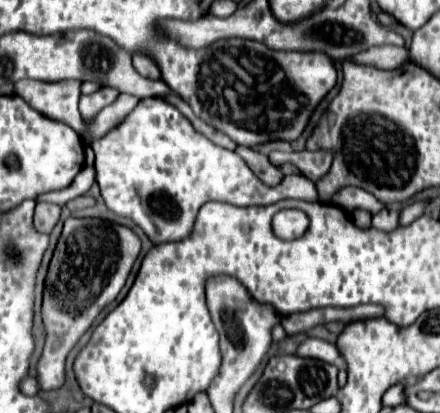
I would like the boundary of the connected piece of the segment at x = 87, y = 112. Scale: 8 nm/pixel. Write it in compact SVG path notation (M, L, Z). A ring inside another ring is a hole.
M102 86L98 92L88 94L88 96L80 96L80 112L82 116L88 120L92 116L96 116L96 112L100 112L104 106L112 104L116 100L116 96L106 96L106 92L119 92L117 89Z

